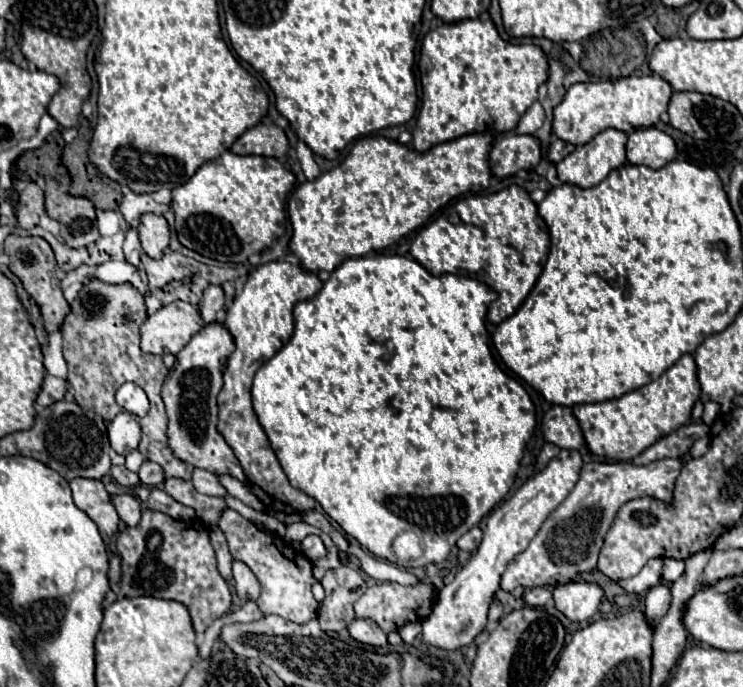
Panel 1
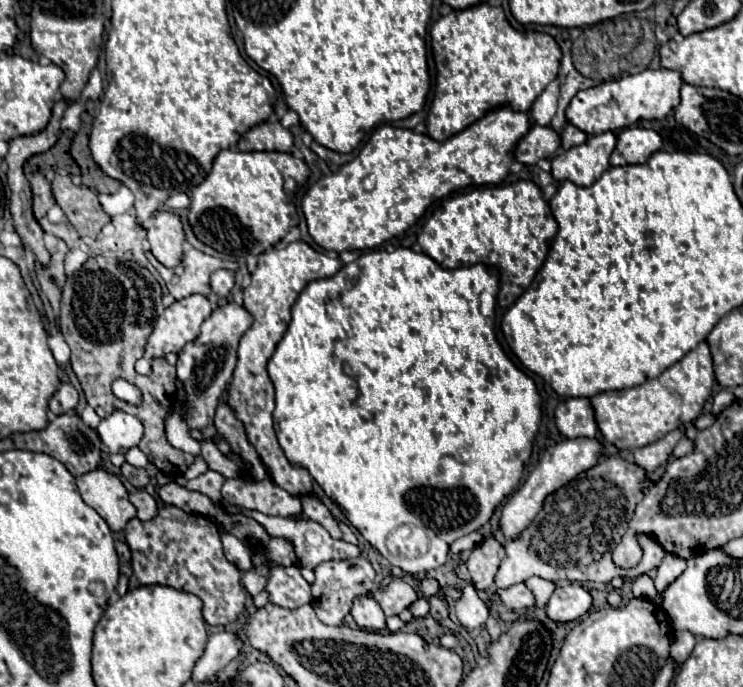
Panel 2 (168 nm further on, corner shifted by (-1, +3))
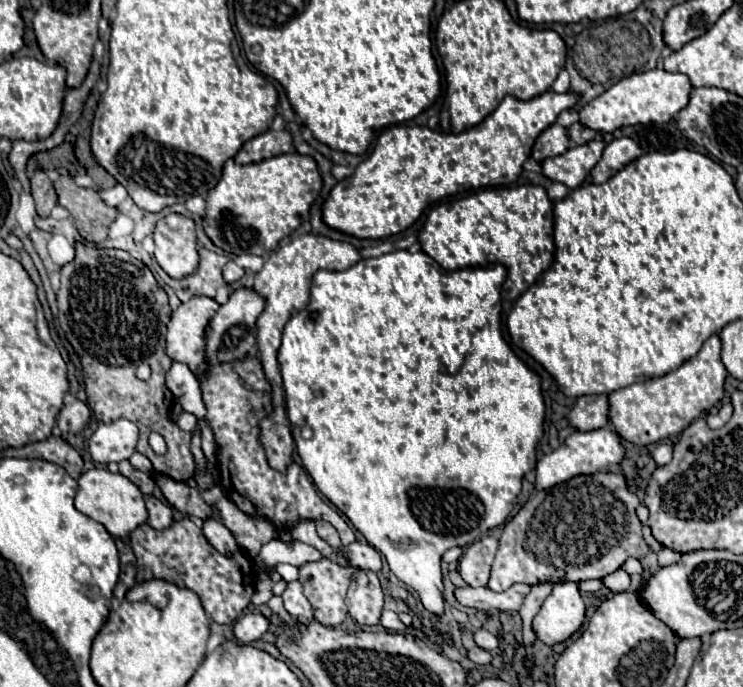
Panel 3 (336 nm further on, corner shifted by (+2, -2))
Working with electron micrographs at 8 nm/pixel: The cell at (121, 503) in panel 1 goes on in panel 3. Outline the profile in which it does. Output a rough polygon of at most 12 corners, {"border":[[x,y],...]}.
{"border":[[147,497],[147,523],[165,529],[173,523],[169,505]]}

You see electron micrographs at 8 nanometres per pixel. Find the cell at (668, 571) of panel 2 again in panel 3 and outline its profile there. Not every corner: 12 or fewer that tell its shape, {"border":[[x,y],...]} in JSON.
{"border":[[663,547],[657,553],[659,569],[675,565],[681,555]]}

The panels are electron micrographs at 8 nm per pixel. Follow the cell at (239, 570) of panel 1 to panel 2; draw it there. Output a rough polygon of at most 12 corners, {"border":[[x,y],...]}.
{"border":[[222,534],[224,556],[242,572],[252,568],[252,552],[234,534]]}

